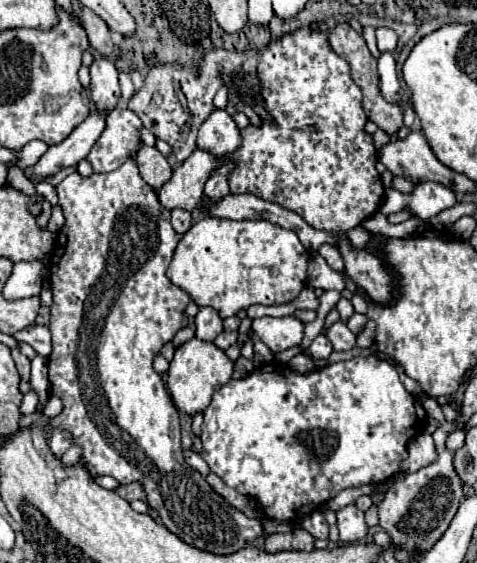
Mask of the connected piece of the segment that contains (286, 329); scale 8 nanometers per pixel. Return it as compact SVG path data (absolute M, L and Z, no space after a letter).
M260 317L254 319L252 331L270 347L272 353L300 345L304 323L296 317Z

